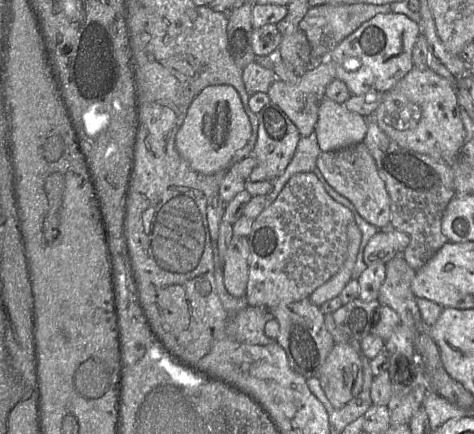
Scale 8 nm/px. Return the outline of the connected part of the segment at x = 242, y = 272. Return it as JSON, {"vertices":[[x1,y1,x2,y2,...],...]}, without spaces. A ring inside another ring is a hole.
{"vertices":[[233,235,223,261,223,280,226,290,236,298,246,295,248,258,248,237]]}

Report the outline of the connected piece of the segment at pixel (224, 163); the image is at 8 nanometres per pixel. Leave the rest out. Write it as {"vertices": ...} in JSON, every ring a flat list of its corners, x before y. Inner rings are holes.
{"vertices":[[226,84,213,85,204,88,191,102,183,124,176,134,175,144,179,155,194,171,203,175,212,175,229,169,229,161,237,150,246,145,250,135,250,121,237,90]]}

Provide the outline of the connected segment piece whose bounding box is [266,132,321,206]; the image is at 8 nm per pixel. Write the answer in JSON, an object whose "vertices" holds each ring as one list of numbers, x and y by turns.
{"vertices":[[313,132,309,136,299,139,294,155,284,172,274,180,271,191,266,195,267,206,270,205,281,192,287,181,297,173,313,172,316,160,321,153,317,137]]}

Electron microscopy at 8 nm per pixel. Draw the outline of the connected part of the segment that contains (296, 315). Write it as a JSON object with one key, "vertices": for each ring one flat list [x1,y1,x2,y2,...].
{"vertices":[[308,298,268,309,279,323,276,342,285,350,292,369,305,378,319,377,320,370,335,344,325,327,323,312]]}

